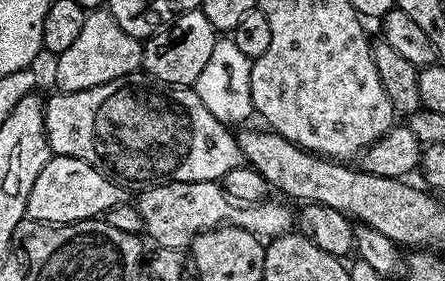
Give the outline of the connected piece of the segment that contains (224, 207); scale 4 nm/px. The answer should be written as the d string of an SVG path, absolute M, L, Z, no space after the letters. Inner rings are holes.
M217 182L165 183L159 187L145 188L139 195L142 196L136 199L136 206L145 234L150 234L158 247L189 248L201 231L210 231L213 227L223 226L227 221L267 240L287 234L296 223L295 216L292 211L290 215L285 202L282 204L263 201L241 207L226 198Z

